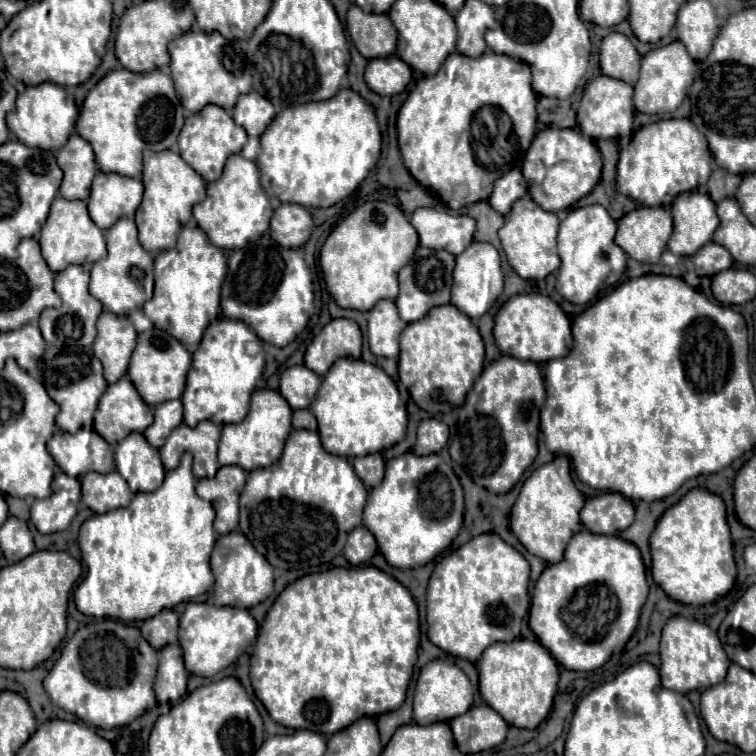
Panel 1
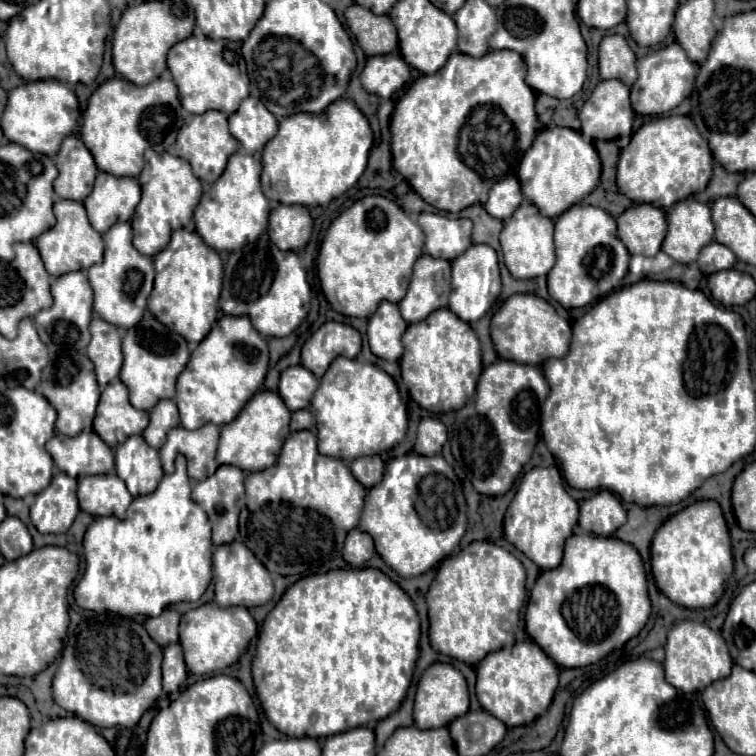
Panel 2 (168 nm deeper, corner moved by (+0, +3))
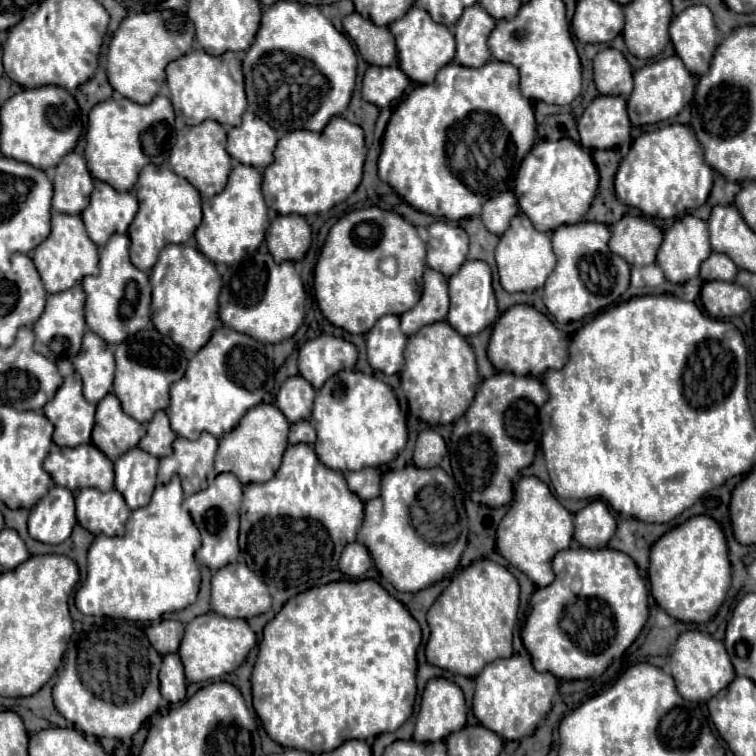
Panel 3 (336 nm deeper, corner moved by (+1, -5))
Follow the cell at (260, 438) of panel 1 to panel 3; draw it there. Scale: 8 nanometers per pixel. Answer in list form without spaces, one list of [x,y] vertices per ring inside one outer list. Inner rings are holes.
[[[260,403],[252,407],[240,419],[240,423],[220,439],[220,449],[216,453],[216,473],[224,473],[224,471],[234,473],[244,485],[264,483],[272,479],[276,469],[280,467],[284,449],[288,445],[288,429],[290,429],[290,423],[284,417],[284,413],[276,409],[276,405]]]

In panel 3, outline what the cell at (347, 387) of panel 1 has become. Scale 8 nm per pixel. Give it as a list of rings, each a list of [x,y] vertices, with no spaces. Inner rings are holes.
[[[344,369],[332,375],[316,395],[310,421],[318,433],[318,459],[340,473],[384,465],[404,449],[408,439],[406,417],[392,387],[362,371]]]

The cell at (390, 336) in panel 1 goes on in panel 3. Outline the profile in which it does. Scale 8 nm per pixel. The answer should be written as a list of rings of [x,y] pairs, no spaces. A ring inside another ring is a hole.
[[[384,315],[382,319],[378,319],[378,323],[366,335],[368,363],[372,365],[372,369],[386,375],[400,373],[406,339],[408,337],[400,331],[398,315]]]

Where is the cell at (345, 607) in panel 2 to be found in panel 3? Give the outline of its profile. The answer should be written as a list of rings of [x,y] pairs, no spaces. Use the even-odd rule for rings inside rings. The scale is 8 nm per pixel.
[[[352,579],[352,581],[334,581],[328,585],[312,587],[308,591],[298,593],[294,599],[286,601],[280,613],[268,621],[264,627],[264,637],[258,649],[258,657],[254,663],[252,671],[252,695],[254,695],[254,711],[260,717],[266,733],[270,739],[280,743],[282,747],[292,747],[292,749],[304,749],[312,755],[320,755],[326,751],[336,749],[342,745],[346,739],[372,739],[380,733],[386,731],[396,731],[410,715],[412,715],[412,705],[416,699],[416,649],[422,641],[420,625],[418,621],[406,611],[406,607],[392,597],[378,581],[374,579]]]

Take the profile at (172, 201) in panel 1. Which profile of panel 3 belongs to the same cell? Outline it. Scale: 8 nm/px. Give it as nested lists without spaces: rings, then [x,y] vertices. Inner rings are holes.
[[[146,165],[134,185],[136,199],[140,203],[134,221],[130,223],[130,257],[138,269],[152,269],[158,255],[168,243],[188,243],[202,221],[200,193],[168,165]]]

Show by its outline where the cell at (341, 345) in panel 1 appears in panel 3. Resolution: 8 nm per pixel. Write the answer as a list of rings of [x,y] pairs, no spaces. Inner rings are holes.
[[[320,335],[302,345],[298,355],[300,375],[314,387],[320,389],[332,373],[340,369],[354,369],[358,349],[350,341],[334,335]]]

